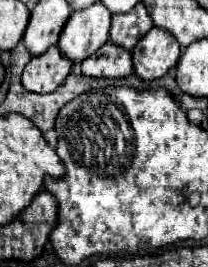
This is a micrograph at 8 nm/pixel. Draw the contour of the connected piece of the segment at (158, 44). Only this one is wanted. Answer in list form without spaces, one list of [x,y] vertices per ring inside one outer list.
[[[155,26],[137,42],[133,50],[135,74],[143,80],[161,78],[177,64],[179,54],[179,42],[175,42],[175,38],[167,34],[167,30],[159,30]]]

